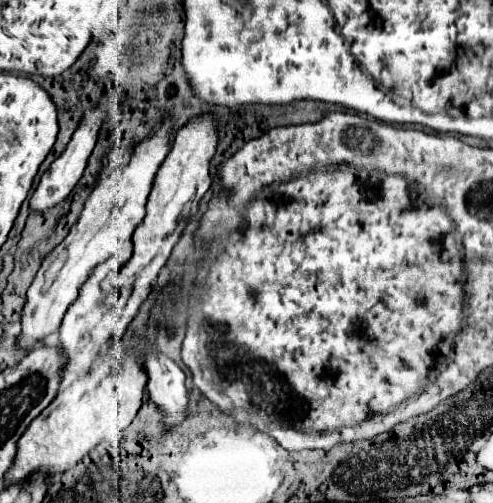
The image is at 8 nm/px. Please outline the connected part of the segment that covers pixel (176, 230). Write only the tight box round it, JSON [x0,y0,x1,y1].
[134,115,216,251]

